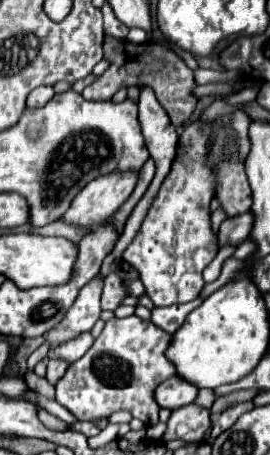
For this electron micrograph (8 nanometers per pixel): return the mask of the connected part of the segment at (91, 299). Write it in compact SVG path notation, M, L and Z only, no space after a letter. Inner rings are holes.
M95 278L79 292L75 304L69 308L67 316L63 318L63 324L59 324L59 328L53 328L47 334L47 340L51 342L51 346L57 346L93 328L93 324L99 320L99 314L101 314L99 296L101 296L101 282Z

